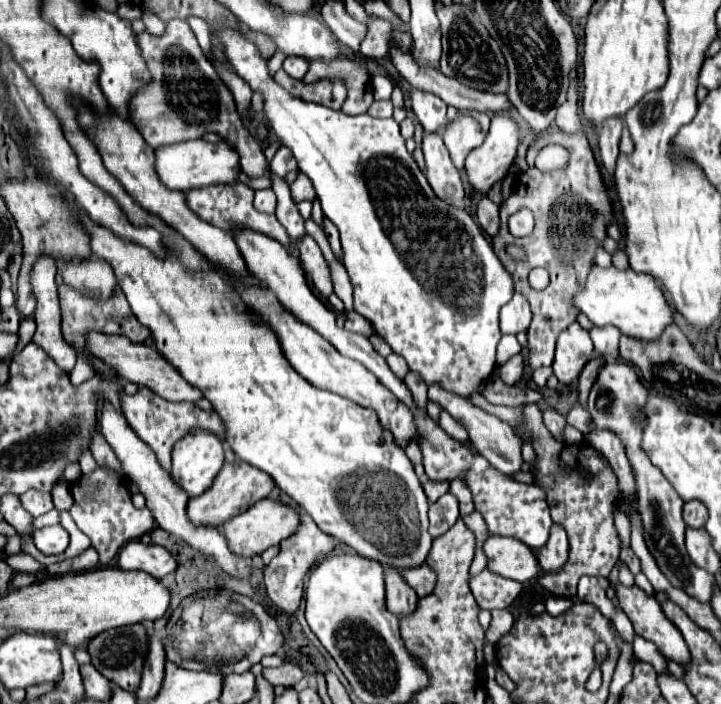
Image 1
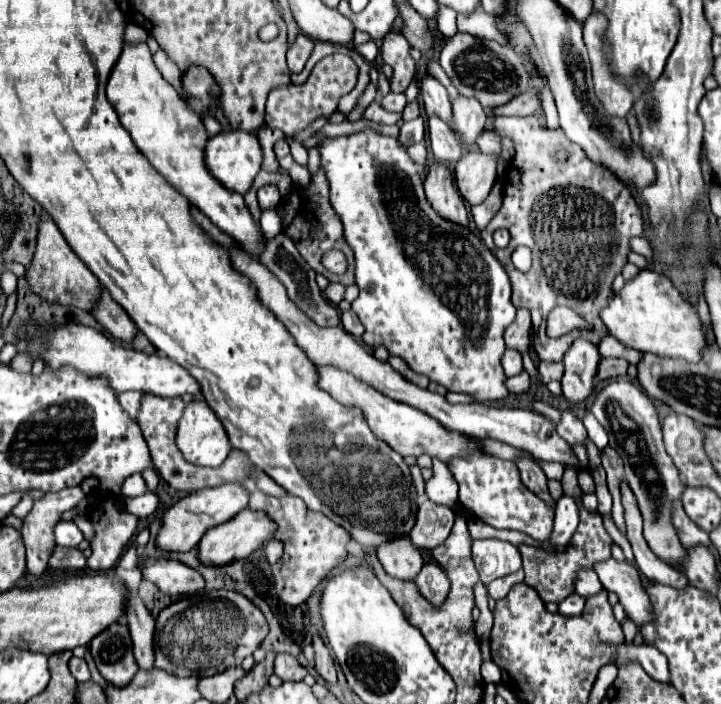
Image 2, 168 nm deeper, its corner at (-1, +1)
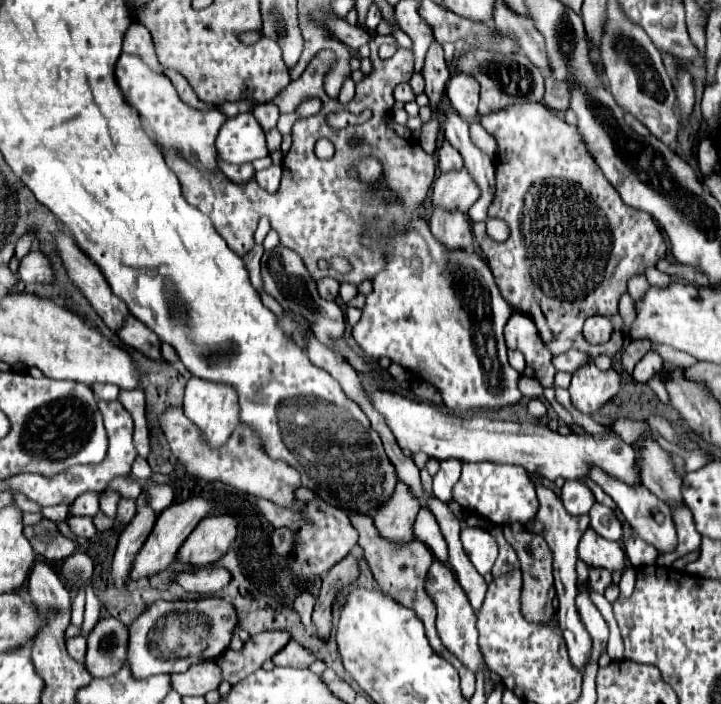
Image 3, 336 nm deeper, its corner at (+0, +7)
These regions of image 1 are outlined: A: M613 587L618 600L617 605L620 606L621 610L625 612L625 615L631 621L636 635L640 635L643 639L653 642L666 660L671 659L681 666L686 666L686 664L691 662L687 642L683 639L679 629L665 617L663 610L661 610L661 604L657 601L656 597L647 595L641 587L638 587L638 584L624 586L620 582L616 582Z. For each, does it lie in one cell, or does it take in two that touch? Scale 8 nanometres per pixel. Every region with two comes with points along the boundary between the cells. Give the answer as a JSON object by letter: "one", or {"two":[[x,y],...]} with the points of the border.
{"A":"one"}

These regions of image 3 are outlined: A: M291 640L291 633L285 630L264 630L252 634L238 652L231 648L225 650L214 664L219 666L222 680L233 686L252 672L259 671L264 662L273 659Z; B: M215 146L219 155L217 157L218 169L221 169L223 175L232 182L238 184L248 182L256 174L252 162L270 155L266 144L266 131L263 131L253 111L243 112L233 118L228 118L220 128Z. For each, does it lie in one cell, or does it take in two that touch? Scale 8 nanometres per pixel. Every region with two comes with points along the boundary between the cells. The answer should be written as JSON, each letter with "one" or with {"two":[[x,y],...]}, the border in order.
{"A":"one","B":{"two":[[219,156],[229,163],[250,163]]}}

